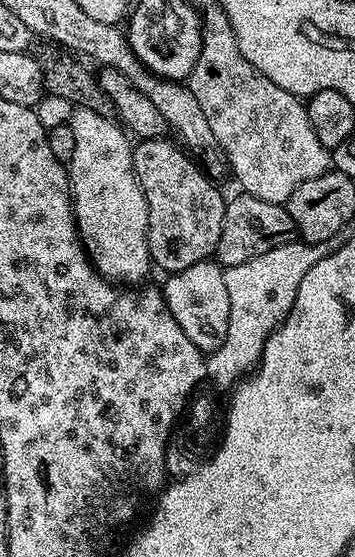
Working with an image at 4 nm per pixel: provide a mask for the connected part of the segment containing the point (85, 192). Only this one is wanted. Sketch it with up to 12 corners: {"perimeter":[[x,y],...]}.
{"perimeter":[[73,108],[66,162],[80,242],[128,287],[153,268],[133,142]]}

